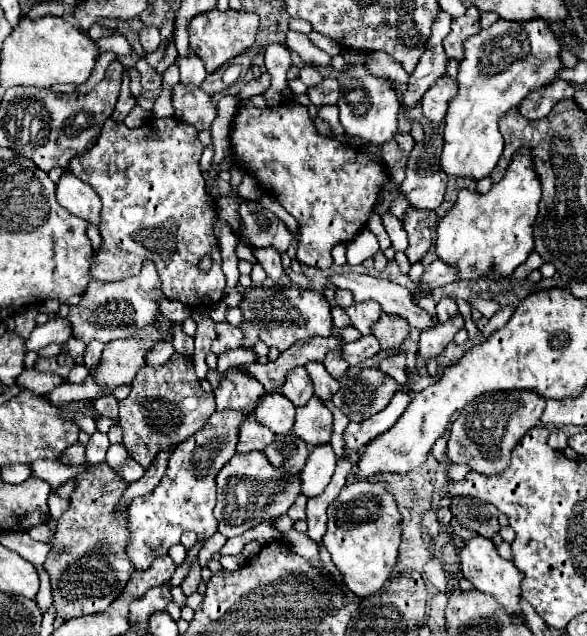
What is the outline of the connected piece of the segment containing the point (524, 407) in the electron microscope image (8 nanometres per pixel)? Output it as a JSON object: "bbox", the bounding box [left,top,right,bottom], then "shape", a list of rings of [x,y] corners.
{"bbox":[448,392,546,474],"shape":[[[492,392],[472,400],[450,426],[448,458],[456,464],[468,464],[482,474],[502,472],[510,464],[510,452],[520,438],[540,422],[546,400],[534,392]]]}

